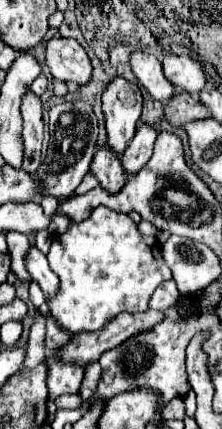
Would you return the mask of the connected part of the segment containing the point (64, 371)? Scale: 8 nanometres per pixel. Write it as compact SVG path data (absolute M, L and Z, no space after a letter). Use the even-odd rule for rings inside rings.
M60 355L48 357L46 363L48 363L46 385L48 385L50 401L54 401L58 395L64 395L64 393L78 393L84 377L84 369L80 365L62 363Z

